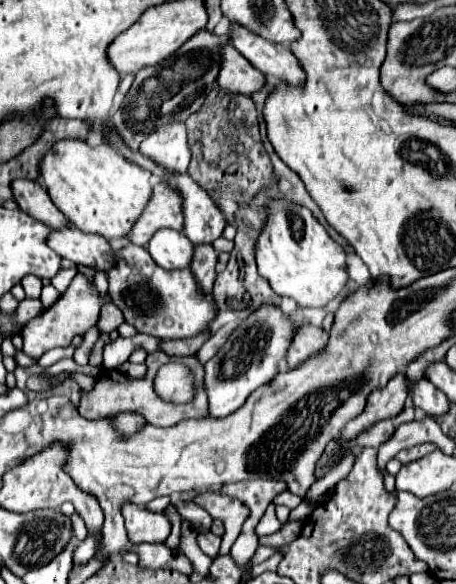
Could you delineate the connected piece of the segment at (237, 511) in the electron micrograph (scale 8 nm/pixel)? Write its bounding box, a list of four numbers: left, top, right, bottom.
[193,491,249,555]

